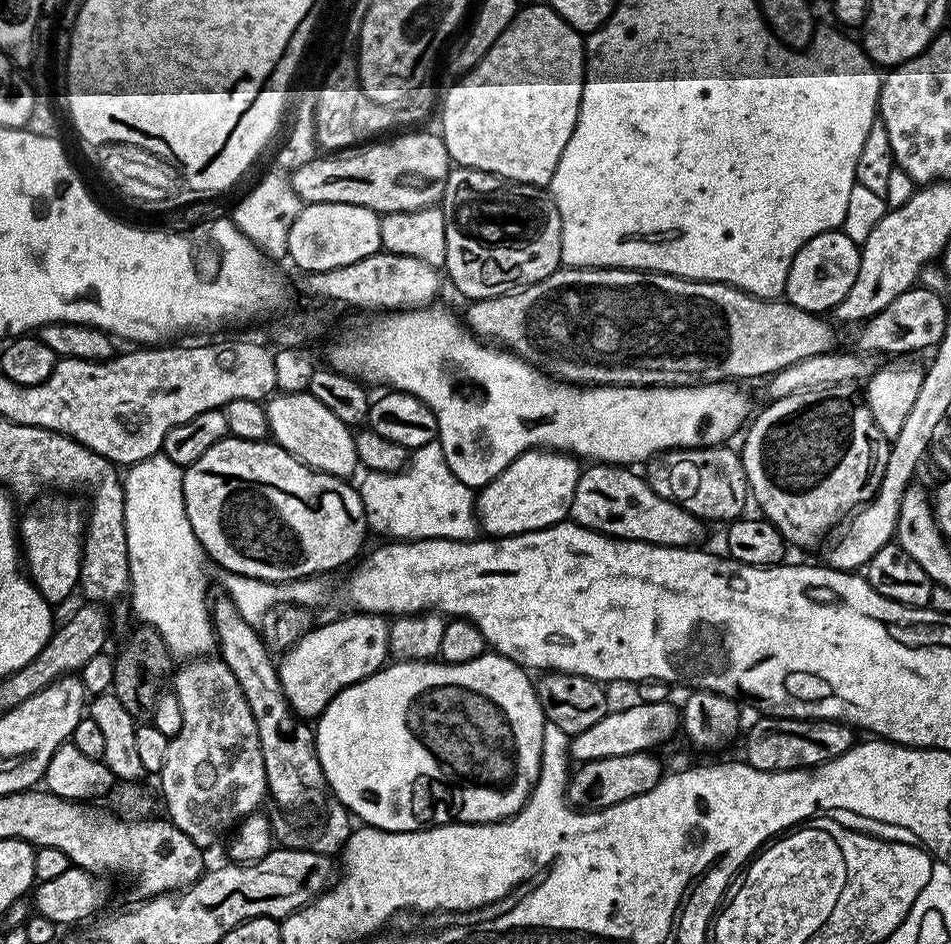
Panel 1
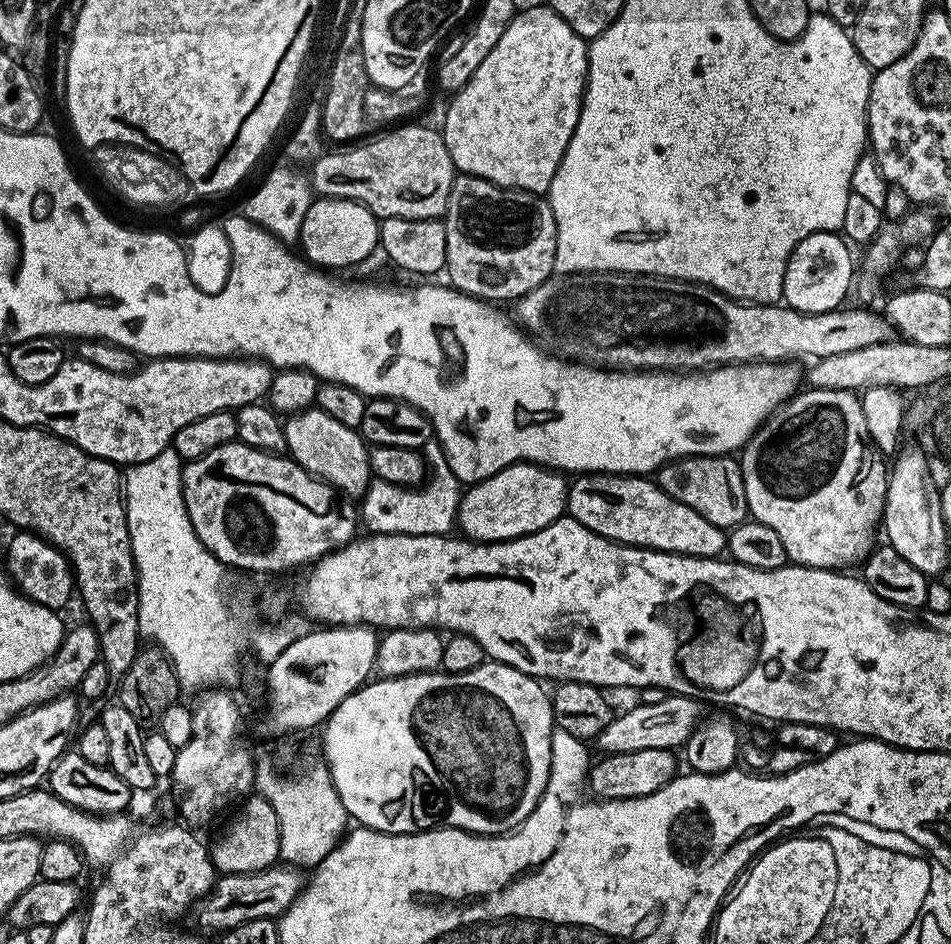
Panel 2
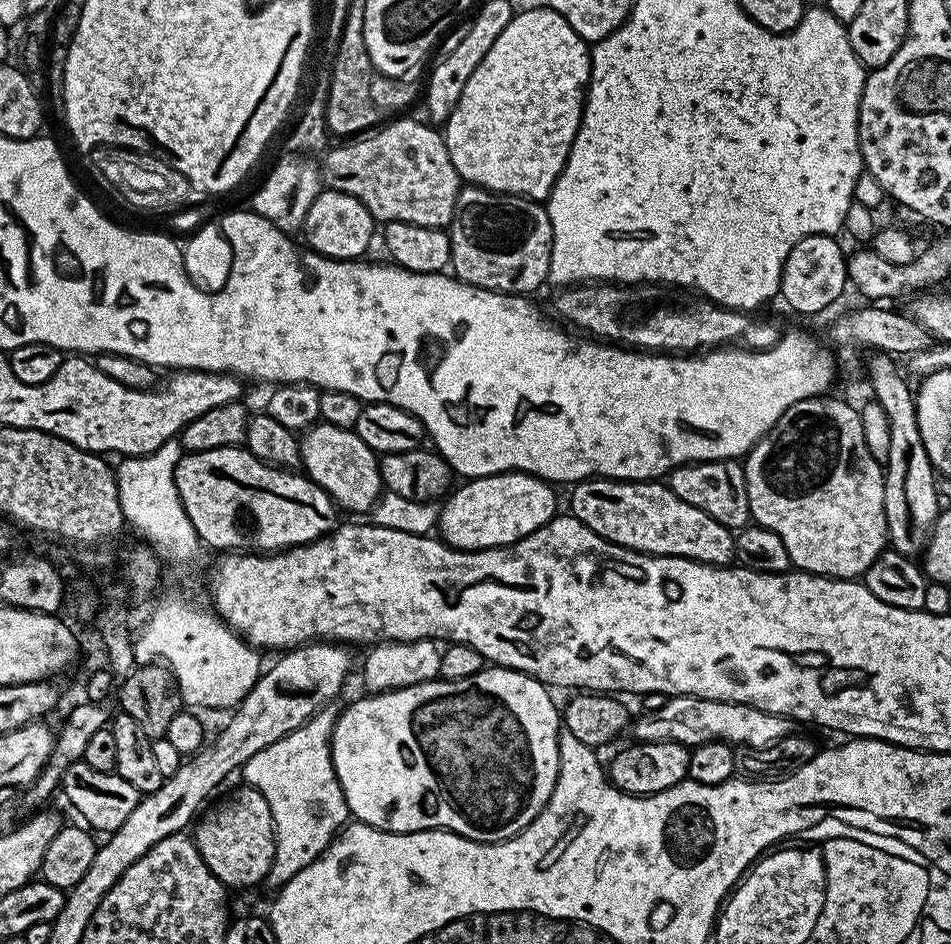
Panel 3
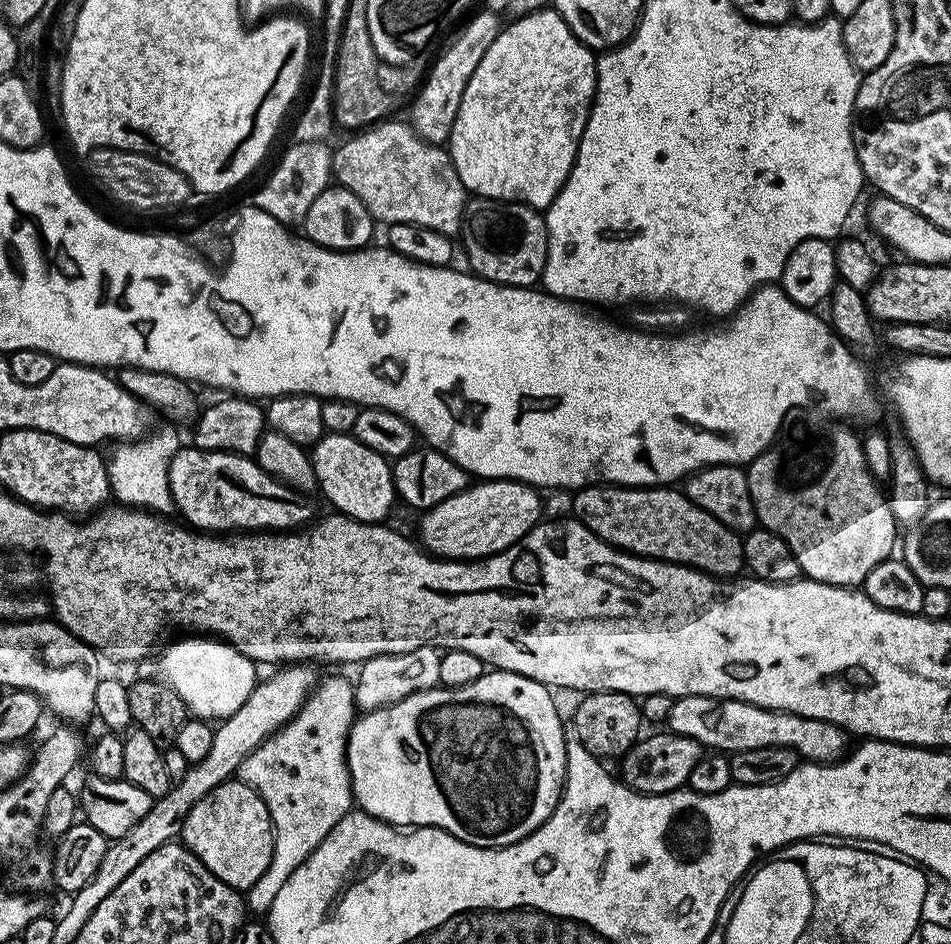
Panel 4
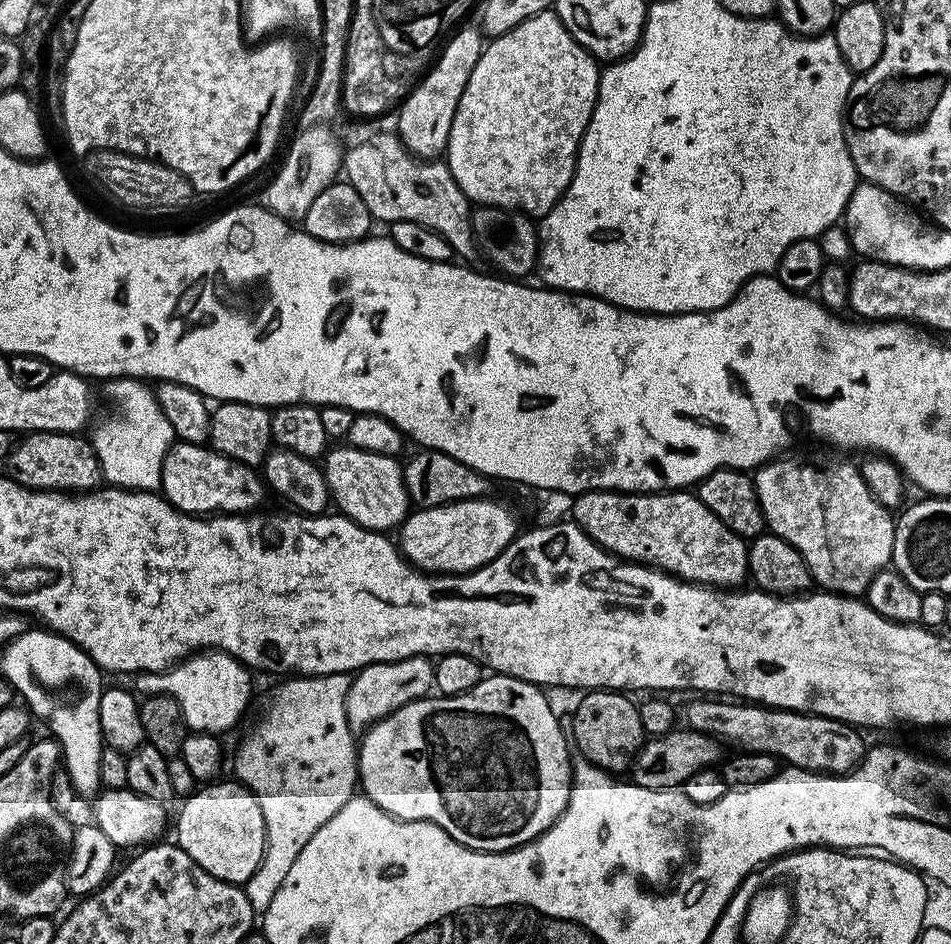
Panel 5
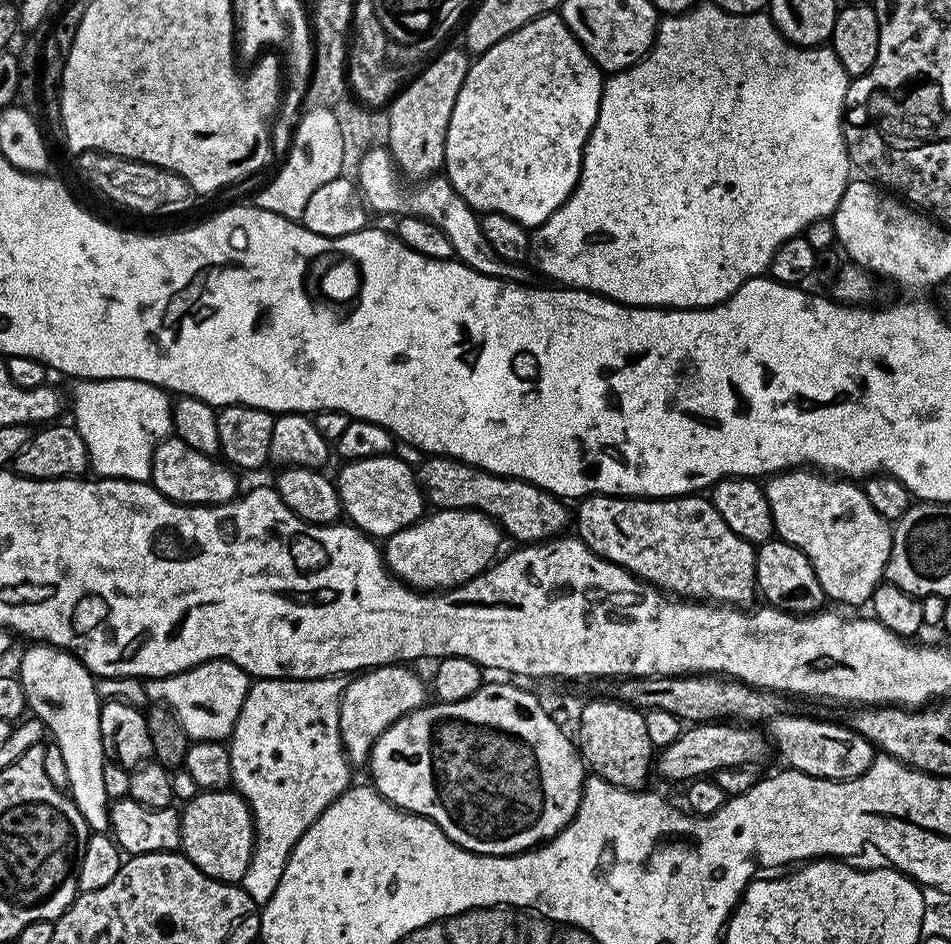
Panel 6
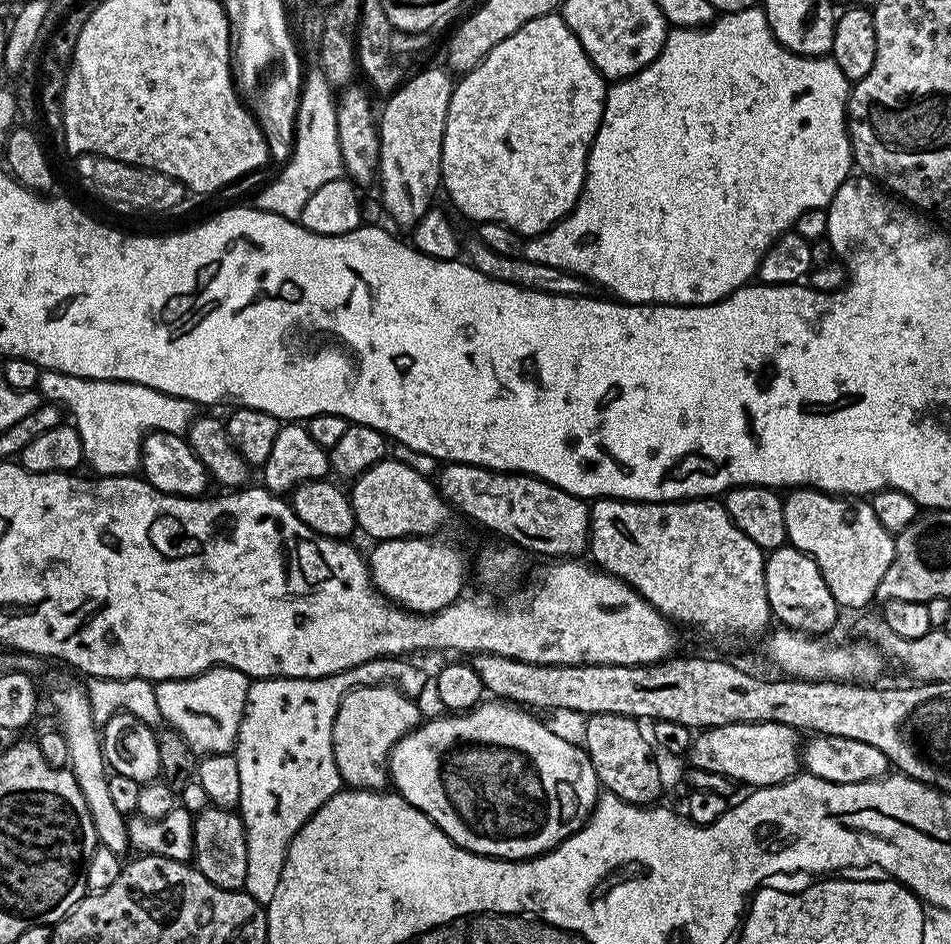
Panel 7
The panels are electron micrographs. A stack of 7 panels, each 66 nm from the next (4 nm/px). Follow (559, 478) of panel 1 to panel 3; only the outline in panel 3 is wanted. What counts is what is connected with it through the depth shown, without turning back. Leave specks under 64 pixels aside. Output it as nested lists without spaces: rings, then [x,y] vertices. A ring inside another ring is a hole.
[[[499,472],[493,476],[468,478],[461,484],[464,485],[460,489],[457,487],[443,501],[439,509],[438,536],[451,548],[460,548],[464,552],[473,552],[483,548],[505,548],[507,544],[518,542],[534,534],[534,530],[549,524],[558,512],[557,489],[549,481],[541,480],[538,476],[531,476],[529,472]]]

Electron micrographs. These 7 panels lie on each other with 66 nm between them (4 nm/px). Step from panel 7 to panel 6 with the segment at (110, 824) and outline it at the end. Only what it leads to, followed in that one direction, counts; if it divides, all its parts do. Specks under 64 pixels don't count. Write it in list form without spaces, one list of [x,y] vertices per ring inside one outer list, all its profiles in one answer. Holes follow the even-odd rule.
[[[36,642],[28,646],[20,660],[18,679],[26,694],[27,711],[33,712],[52,731],[51,739],[58,750],[62,750],[68,795],[93,833],[107,833],[110,828],[110,801],[102,775],[106,757],[102,734],[99,733],[102,697],[96,690],[97,677],[77,656]]]

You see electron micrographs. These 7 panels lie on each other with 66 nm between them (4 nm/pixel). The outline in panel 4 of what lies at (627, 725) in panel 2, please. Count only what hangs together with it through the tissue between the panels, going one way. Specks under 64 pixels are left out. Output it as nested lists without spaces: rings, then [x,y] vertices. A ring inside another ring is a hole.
[[[714,696],[677,697],[672,703],[666,724],[669,731],[694,738],[705,749],[715,750],[720,754],[782,746],[794,750],[805,761],[835,764],[844,759],[850,748],[849,733],[837,724],[789,712],[775,712],[772,708],[754,706],[741,700],[717,700]]]

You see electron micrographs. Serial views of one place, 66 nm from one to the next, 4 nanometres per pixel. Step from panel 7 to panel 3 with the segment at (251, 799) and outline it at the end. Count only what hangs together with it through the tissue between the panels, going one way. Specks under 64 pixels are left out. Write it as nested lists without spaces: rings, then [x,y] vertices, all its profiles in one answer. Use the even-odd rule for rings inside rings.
[[[325,706],[316,711],[304,724],[292,733],[278,738],[273,745],[259,750],[249,761],[246,761],[242,775],[249,787],[257,789],[268,801],[276,833],[274,860],[265,878],[265,887],[279,890],[299,870],[305,869],[328,848],[340,829],[349,821],[350,813],[345,802],[345,794],[338,782],[338,774],[332,761],[332,735],[336,729],[337,709]]]

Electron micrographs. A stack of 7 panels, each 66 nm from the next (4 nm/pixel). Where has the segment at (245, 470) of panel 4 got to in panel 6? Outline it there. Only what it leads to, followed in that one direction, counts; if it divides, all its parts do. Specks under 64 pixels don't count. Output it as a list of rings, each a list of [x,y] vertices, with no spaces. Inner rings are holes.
[[[173,434],[156,445],[150,483],[163,496],[179,504],[224,504],[237,499],[235,475],[227,463],[194,450],[194,446],[186,446],[186,442]]]

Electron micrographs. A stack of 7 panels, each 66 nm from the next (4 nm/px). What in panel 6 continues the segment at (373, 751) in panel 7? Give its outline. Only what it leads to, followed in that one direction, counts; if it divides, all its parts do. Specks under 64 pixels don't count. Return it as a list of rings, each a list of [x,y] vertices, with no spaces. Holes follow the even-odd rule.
[[[387,664],[384,668],[370,668],[353,675],[345,683],[344,693],[340,699],[338,726],[349,765],[367,765],[374,742],[378,742],[381,734],[406,714],[424,707],[426,680],[408,668],[411,667],[404,664]]]

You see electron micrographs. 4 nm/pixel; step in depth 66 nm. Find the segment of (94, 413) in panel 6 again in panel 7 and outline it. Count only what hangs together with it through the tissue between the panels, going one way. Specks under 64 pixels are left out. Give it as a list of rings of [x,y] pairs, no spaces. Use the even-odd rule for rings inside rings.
[[[44,370],[40,373],[38,391],[45,401],[59,402],[65,409],[72,408],[71,419],[82,438],[82,450],[87,467],[92,467],[97,477],[133,475],[141,467],[140,448],[144,445],[147,433],[153,430],[161,432],[184,430],[198,416],[198,405],[192,400],[183,400],[154,390],[150,386],[131,384],[128,380],[83,380],[81,376]]]

